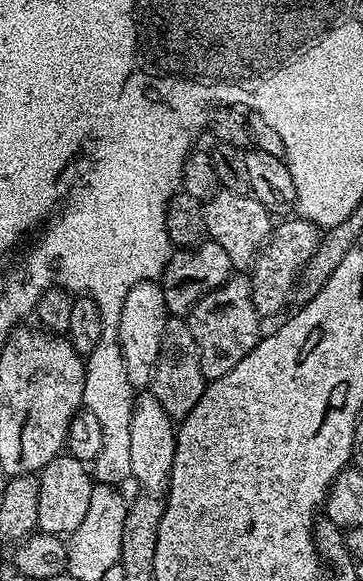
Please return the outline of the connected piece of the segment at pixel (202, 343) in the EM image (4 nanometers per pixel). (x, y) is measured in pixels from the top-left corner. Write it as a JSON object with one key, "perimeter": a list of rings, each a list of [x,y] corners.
{"perimeter":[[[232,275],[219,289],[205,293],[191,307],[188,324],[192,339],[196,339],[202,374],[206,376],[207,382],[220,379],[220,375],[228,375],[228,371],[232,371],[232,367],[236,367],[236,363],[240,363],[240,359],[248,355],[248,351],[258,346],[260,334],[263,332],[263,322],[250,294],[250,277]]]}

